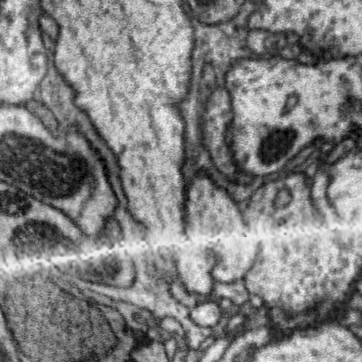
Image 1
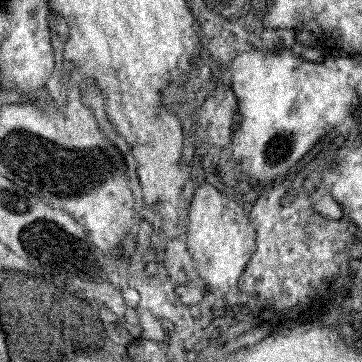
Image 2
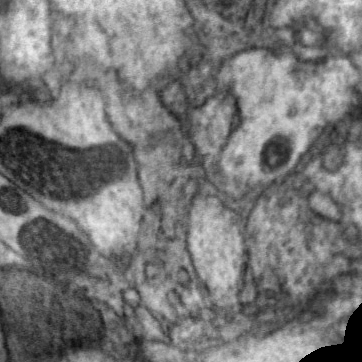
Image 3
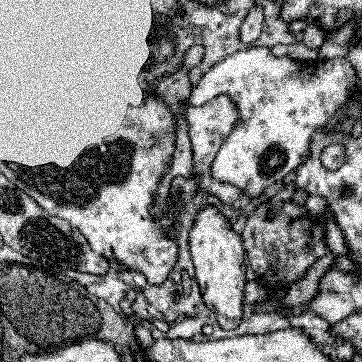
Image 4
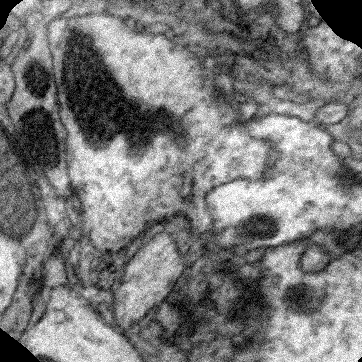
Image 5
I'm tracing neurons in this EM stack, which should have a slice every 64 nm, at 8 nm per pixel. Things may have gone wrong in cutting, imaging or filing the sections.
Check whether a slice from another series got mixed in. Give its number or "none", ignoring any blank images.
none

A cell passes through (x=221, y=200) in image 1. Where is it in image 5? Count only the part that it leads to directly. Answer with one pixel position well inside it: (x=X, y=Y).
(x=141, y=288)

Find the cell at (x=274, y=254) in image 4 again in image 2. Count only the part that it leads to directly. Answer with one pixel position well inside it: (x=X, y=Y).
(x=298, y=252)

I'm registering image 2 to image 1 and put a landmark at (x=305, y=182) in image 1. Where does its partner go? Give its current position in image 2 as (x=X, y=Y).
(x=312, y=181)

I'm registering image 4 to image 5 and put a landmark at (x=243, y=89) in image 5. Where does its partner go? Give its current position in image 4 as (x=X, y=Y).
(x=167, y=71)

